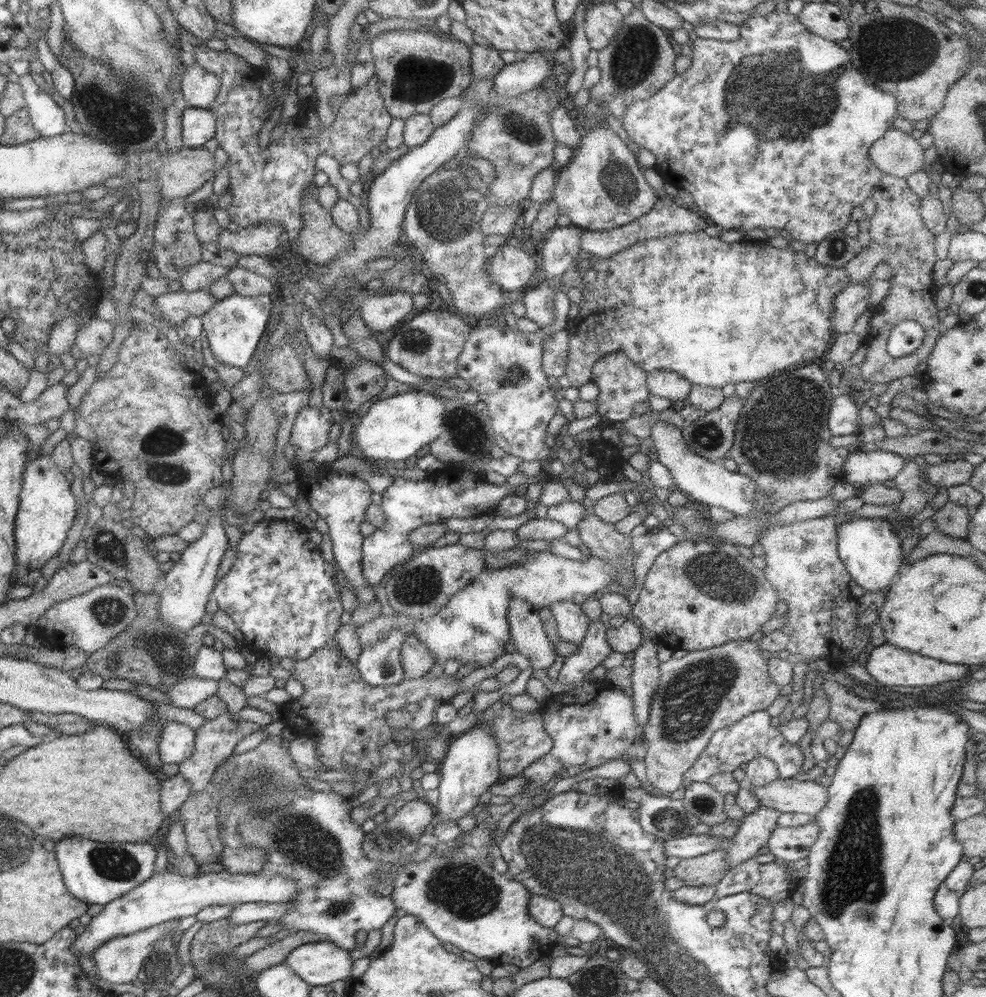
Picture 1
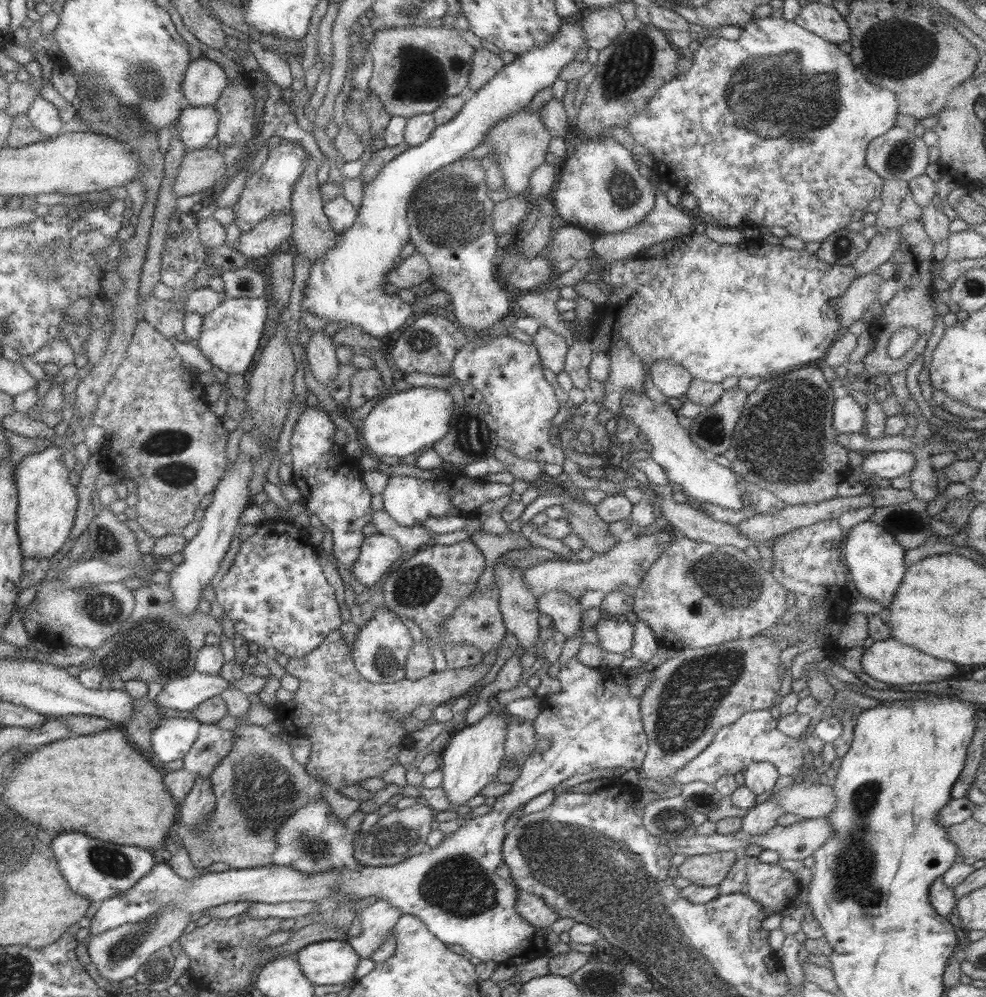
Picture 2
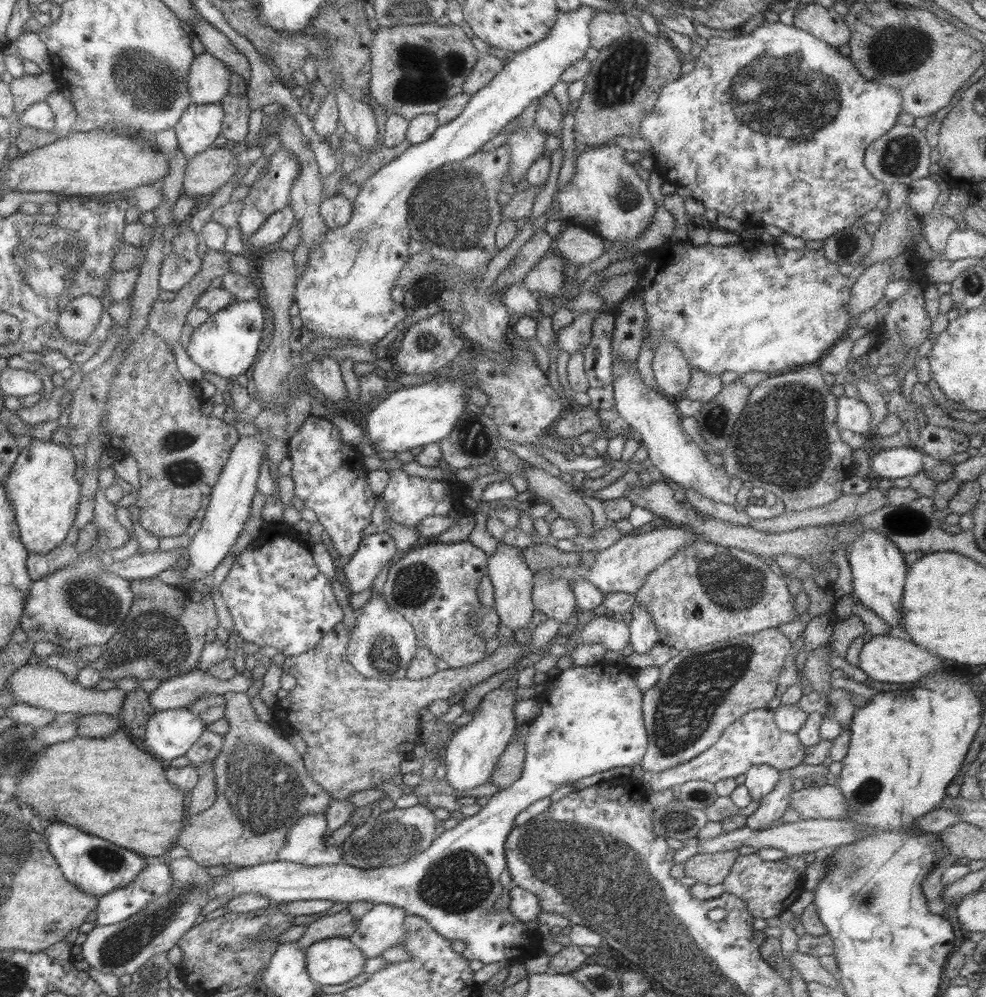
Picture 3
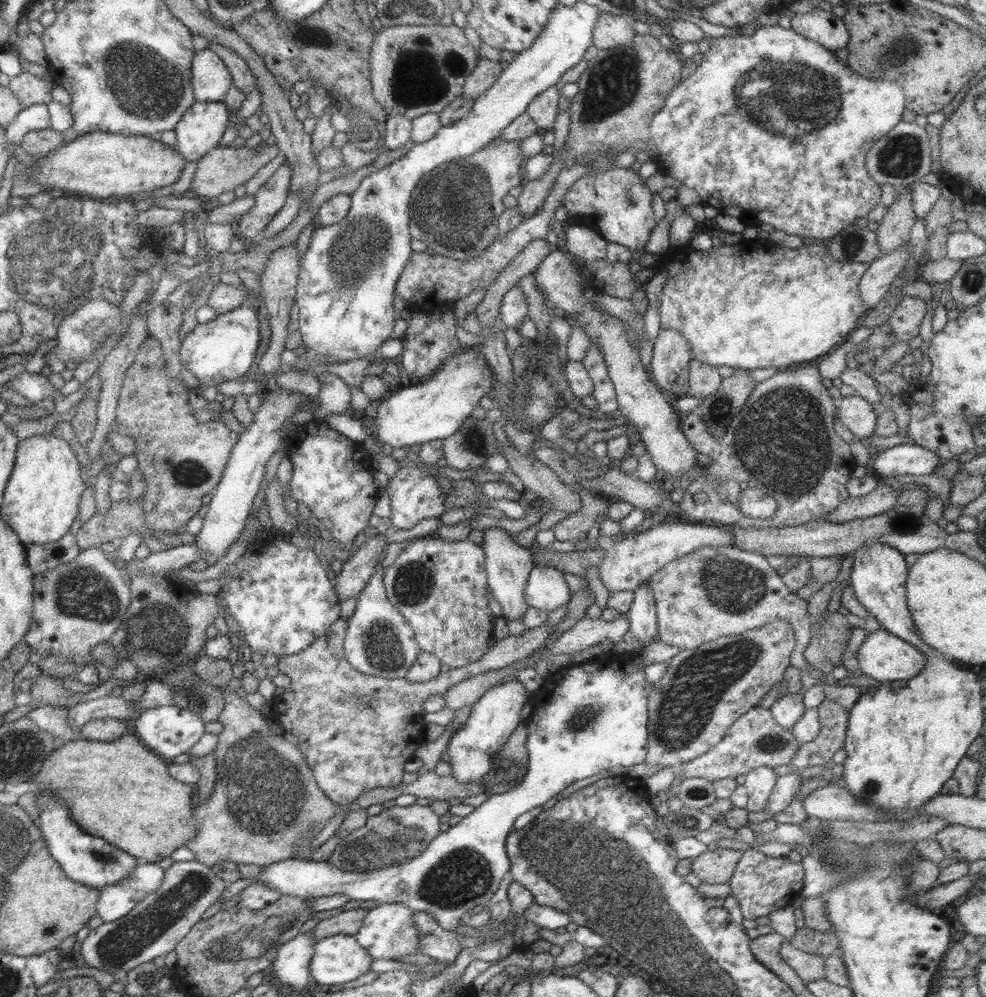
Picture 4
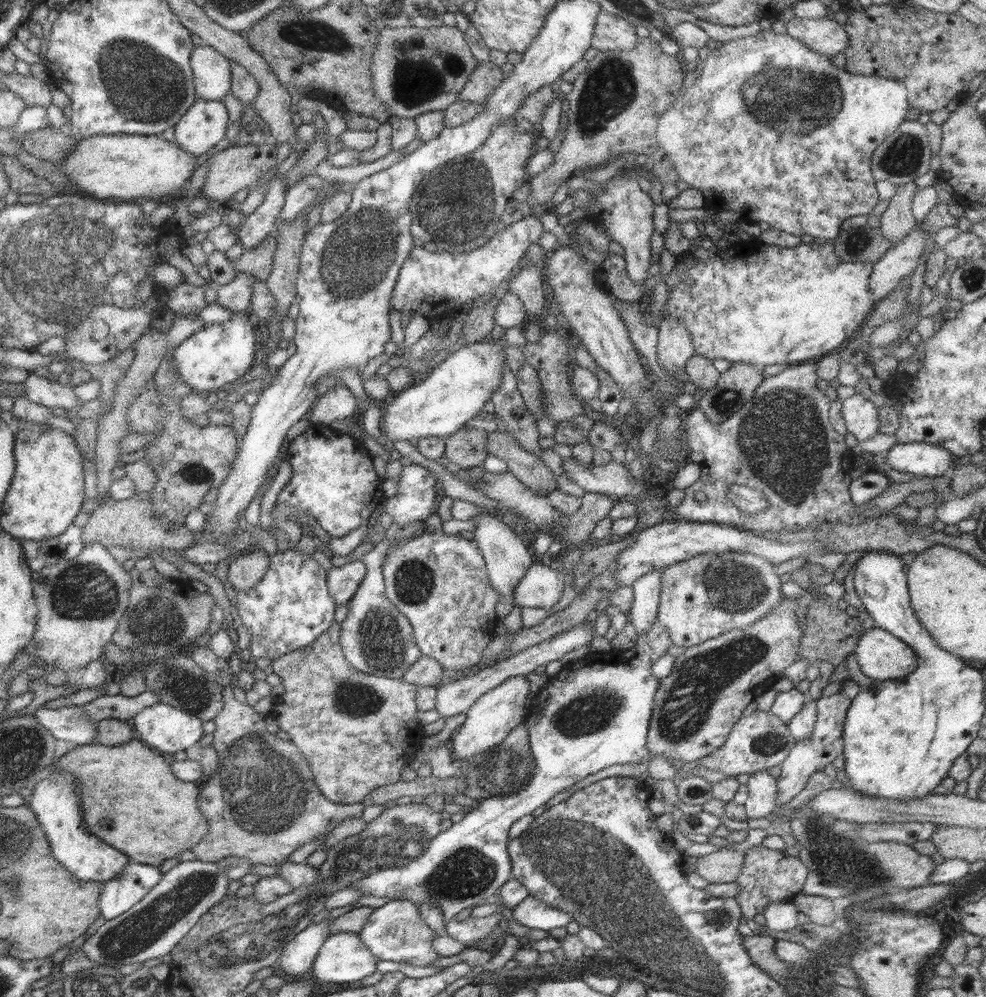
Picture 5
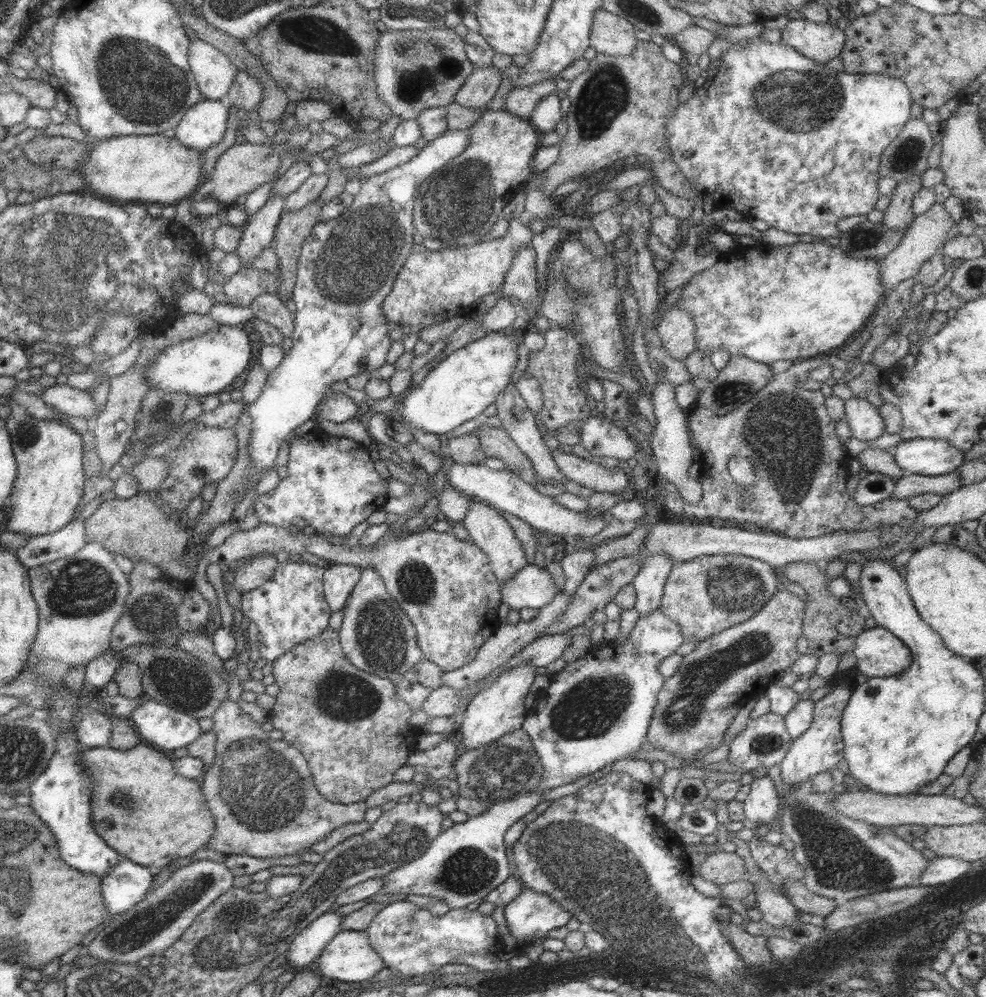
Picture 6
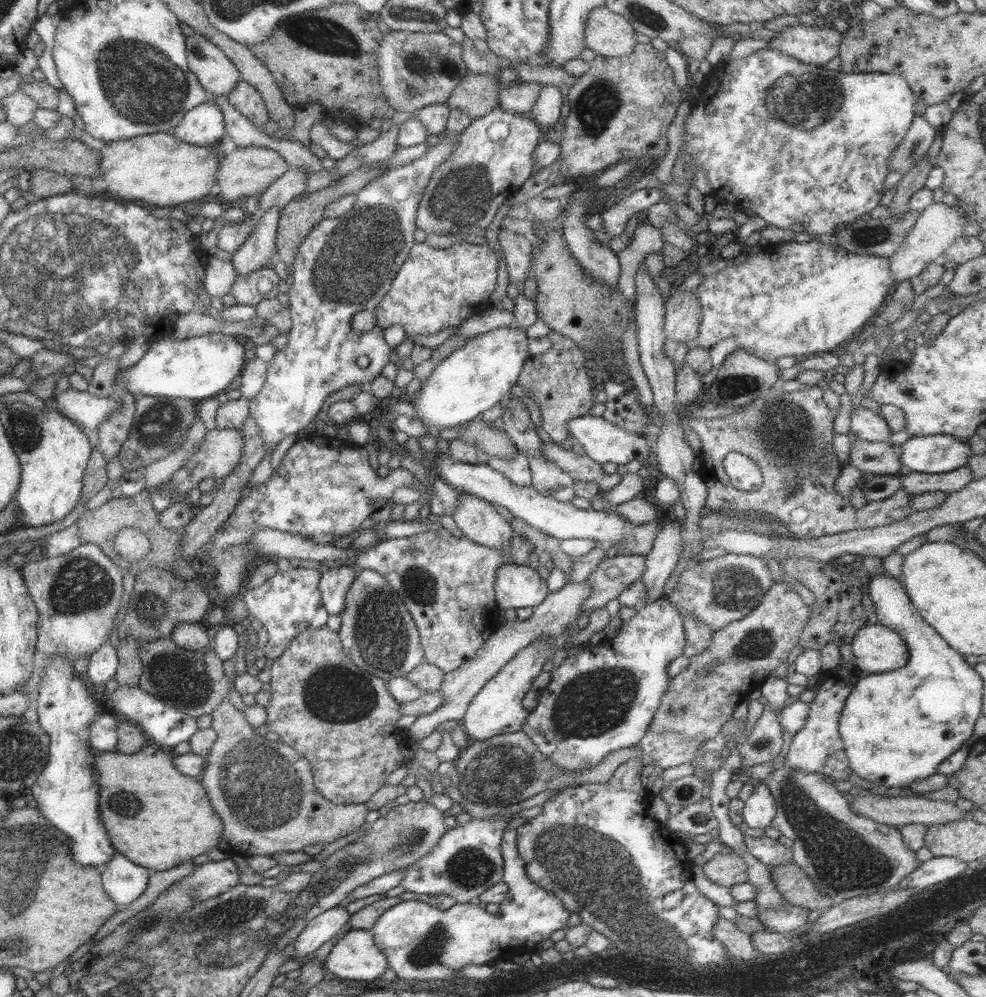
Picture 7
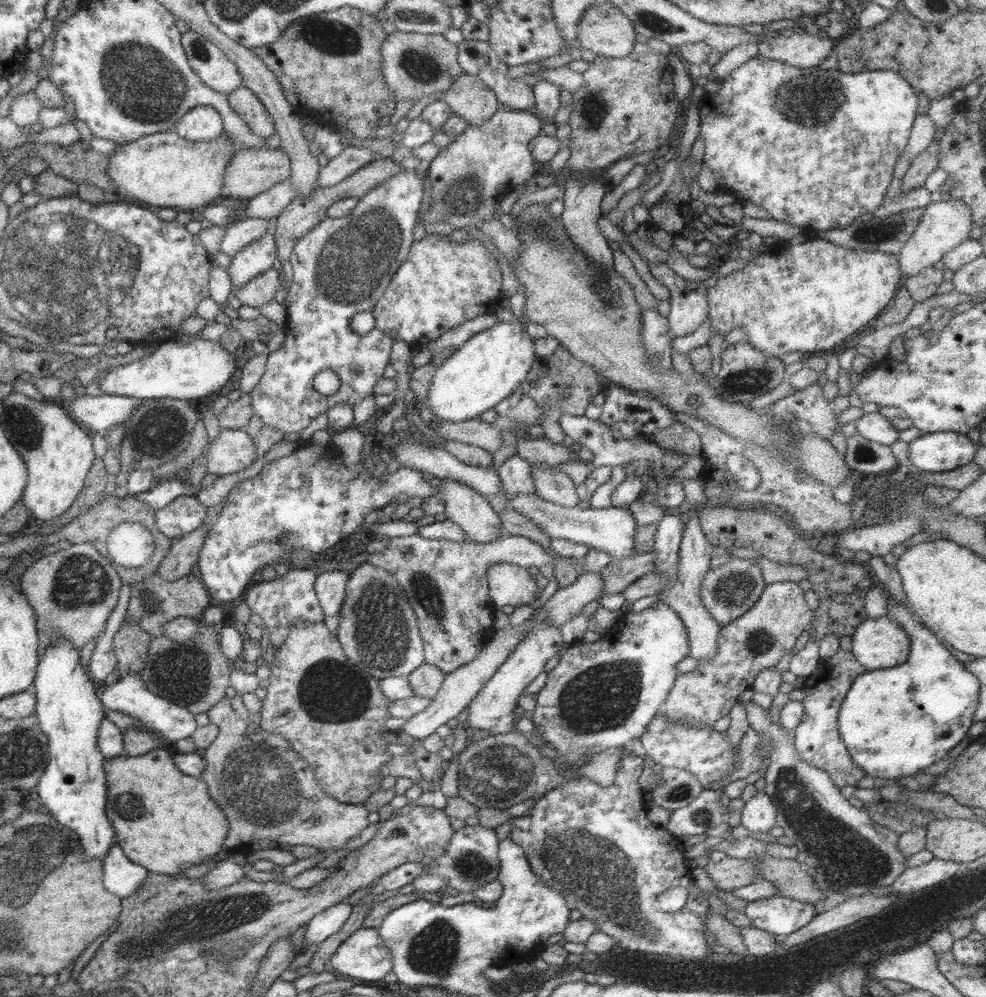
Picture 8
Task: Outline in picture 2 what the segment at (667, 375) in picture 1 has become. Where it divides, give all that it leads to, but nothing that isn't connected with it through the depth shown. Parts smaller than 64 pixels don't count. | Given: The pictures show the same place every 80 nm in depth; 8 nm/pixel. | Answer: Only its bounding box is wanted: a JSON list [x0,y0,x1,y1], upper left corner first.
[648,359,692,398]

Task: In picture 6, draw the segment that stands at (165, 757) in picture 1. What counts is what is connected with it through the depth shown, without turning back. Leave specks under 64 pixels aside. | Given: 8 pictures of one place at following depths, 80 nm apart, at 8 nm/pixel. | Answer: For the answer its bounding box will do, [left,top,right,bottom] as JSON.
[127,698,202,754]

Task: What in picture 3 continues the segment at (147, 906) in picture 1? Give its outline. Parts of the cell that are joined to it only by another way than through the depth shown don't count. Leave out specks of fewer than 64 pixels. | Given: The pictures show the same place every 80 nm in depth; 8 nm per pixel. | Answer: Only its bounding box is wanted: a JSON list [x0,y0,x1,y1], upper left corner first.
[95,664,647,964]

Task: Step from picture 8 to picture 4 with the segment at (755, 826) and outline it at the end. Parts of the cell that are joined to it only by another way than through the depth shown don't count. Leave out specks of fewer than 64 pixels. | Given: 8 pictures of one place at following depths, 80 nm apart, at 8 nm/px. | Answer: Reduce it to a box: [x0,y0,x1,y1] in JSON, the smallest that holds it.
[744,766,777,812]

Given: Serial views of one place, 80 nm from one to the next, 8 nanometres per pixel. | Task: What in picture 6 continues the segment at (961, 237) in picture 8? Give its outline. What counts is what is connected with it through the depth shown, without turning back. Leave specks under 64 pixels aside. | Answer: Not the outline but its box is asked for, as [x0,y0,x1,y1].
[878,203,957,295]

